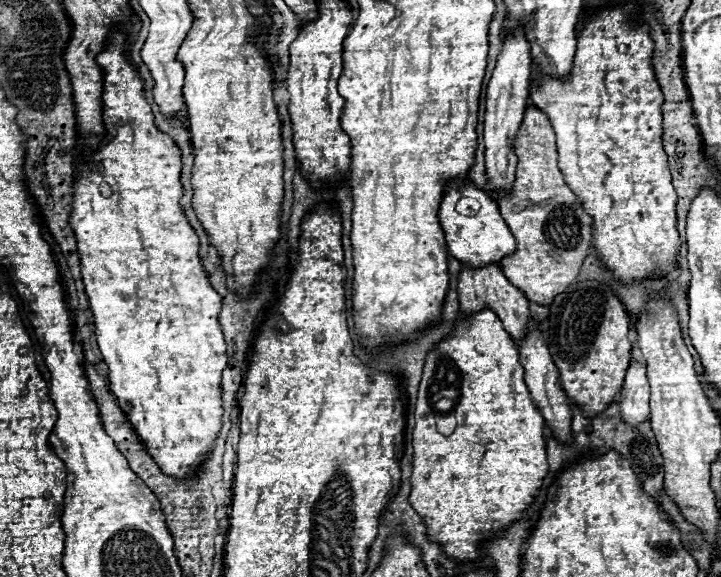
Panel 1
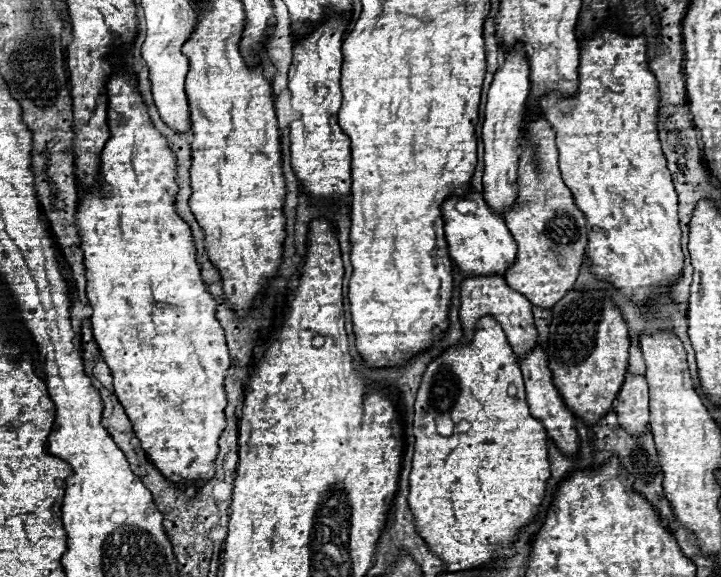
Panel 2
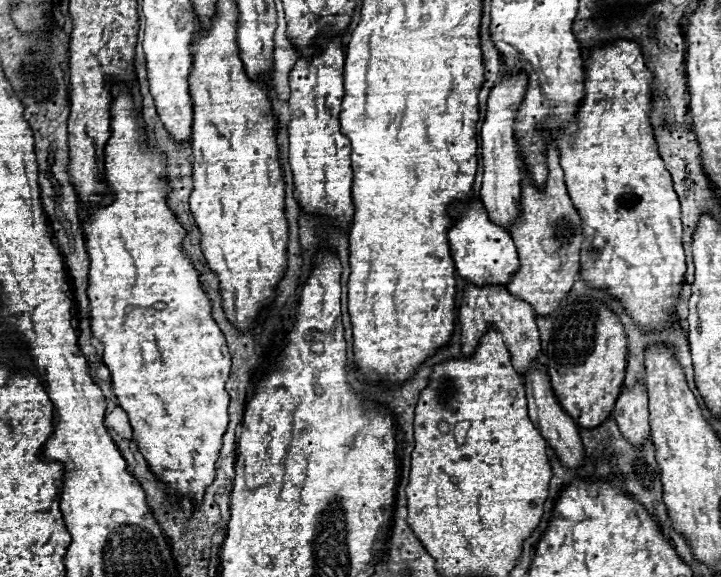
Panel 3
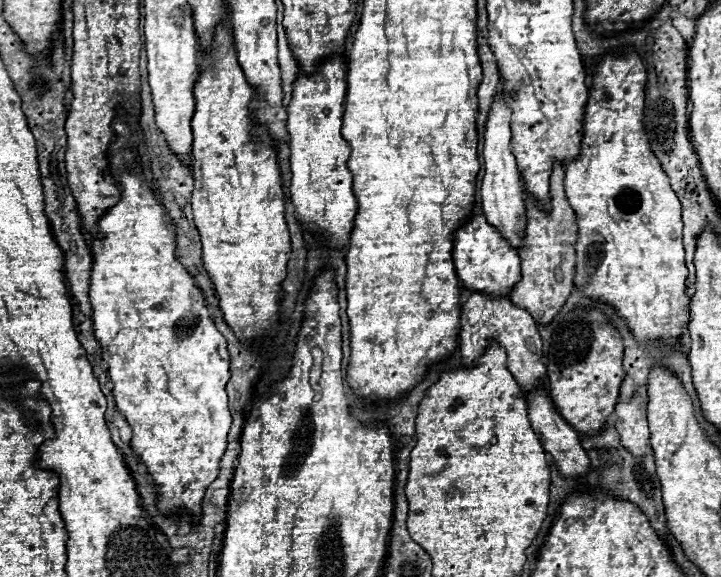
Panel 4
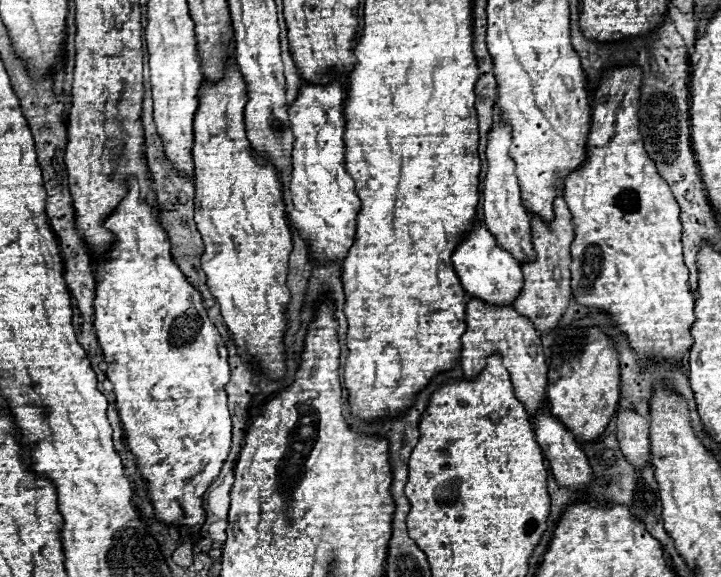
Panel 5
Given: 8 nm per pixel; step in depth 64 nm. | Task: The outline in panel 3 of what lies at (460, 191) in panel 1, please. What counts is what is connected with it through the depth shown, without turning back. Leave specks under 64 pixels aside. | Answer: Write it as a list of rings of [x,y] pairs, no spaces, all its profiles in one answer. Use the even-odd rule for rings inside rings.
[[[474,200],[468,206],[468,210],[458,210],[452,206],[450,214],[454,218],[454,226],[448,232],[448,240],[458,274],[474,286],[488,286],[490,282],[498,282],[498,286],[506,286],[506,282],[510,282],[510,278],[514,276],[514,268],[520,266],[516,246],[510,234],[506,234],[504,228],[488,220],[488,214],[480,204],[480,200]]]

